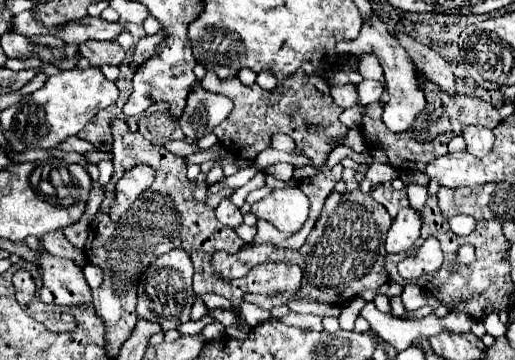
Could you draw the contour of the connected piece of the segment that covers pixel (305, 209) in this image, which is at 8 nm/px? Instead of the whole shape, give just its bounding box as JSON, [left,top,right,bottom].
[251,187,309,233]

